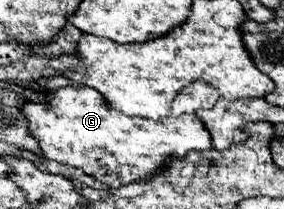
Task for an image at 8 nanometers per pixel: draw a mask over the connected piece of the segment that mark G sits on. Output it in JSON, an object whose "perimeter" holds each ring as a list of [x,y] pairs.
{"perimeter":[[[68,86],[48,92],[46,104],[26,102],[22,112],[30,120],[30,130],[48,160],[76,166],[114,190],[168,170],[172,160],[184,158],[190,150],[202,152],[212,148],[212,136],[204,130],[204,122],[200,122],[196,114],[158,120],[128,116],[110,110],[104,96],[84,86]]]}

